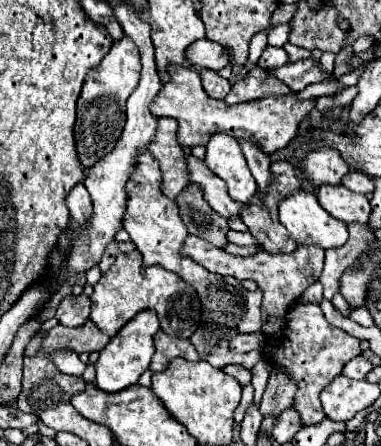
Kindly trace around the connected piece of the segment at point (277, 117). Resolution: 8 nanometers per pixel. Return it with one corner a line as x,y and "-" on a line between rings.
169,66
167,70
171,74
171,80
163,84
159,96
151,104
151,112
159,118
171,116
179,122
177,140
183,148
207,146
211,134
225,132
237,140
257,144
257,148
265,154
273,154
285,148
297,136
299,124
313,110
313,104
315,104
315,100
301,102
295,98
295,94
287,94
287,96
267,96
261,100
229,106
223,100
215,100
205,94
201,86
201,78
193,68

